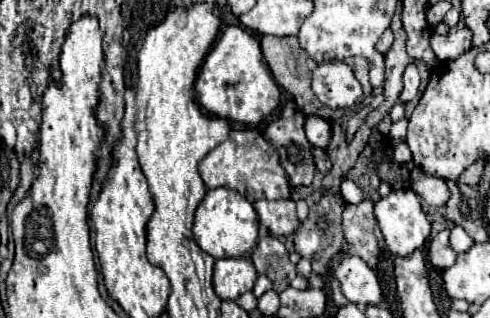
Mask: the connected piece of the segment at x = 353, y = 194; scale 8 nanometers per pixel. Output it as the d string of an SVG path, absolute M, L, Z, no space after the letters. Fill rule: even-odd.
M345 179L343 183L341 183L341 195L343 195L343 199L347 201L347 203L353 203L353 205L359 205L365 197L363 197L363 191L353 183L353 181L349 181L349 179Z

